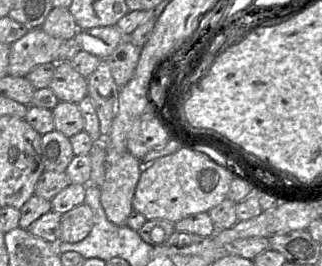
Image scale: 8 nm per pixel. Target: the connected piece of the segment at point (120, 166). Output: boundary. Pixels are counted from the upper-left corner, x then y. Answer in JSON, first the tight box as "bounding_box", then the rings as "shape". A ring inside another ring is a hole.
{"bounding_box":[99,151,141,225],"shape":[[[128,151],[109,161],[104,182],[99,188],[100,203],[111,223],[126,225],[133,210],[132,200],[141,171],[141,161]]]}

